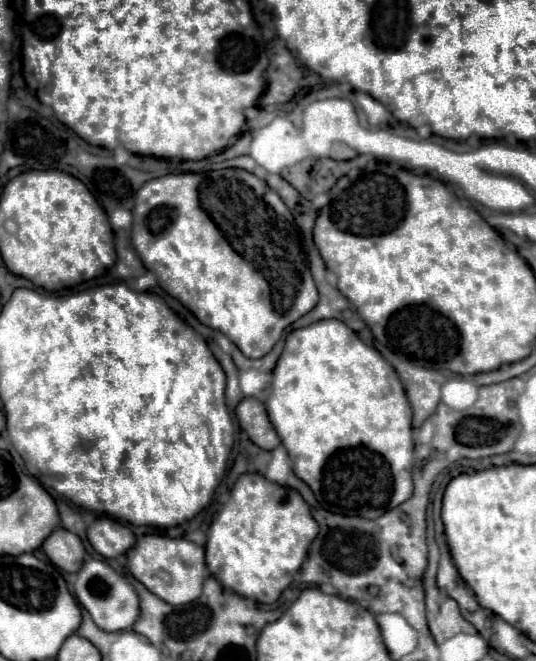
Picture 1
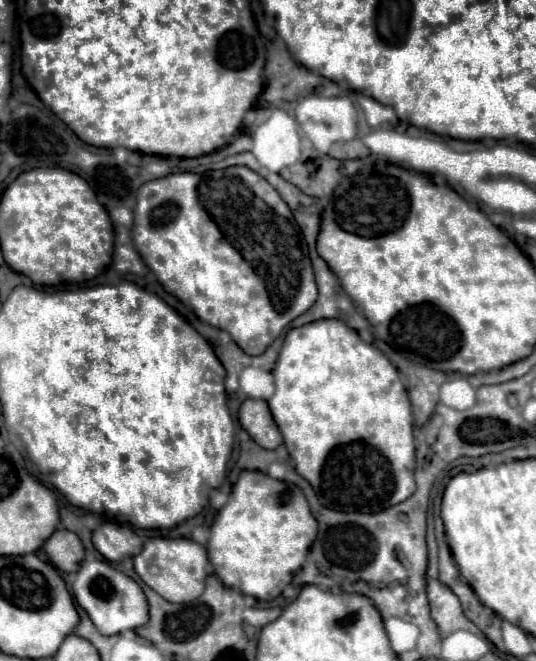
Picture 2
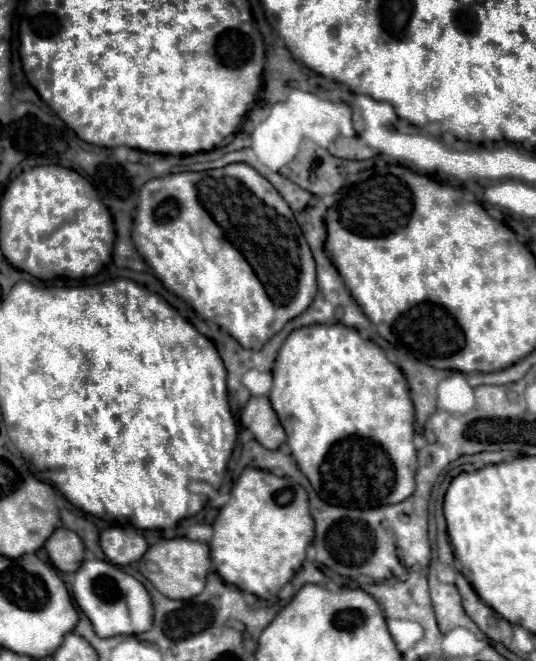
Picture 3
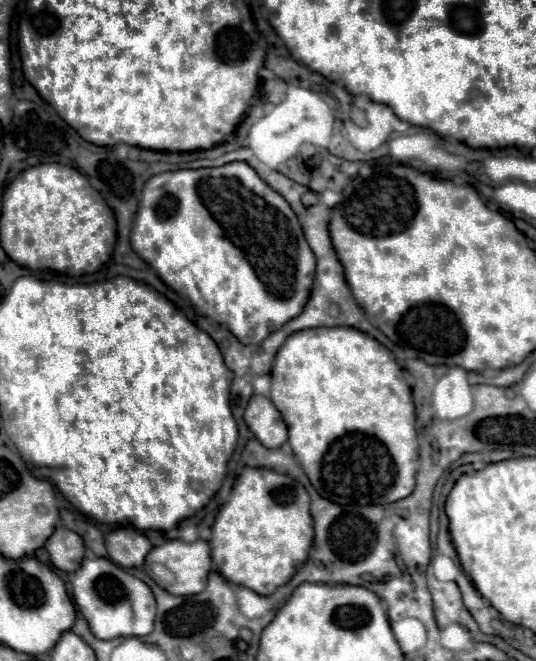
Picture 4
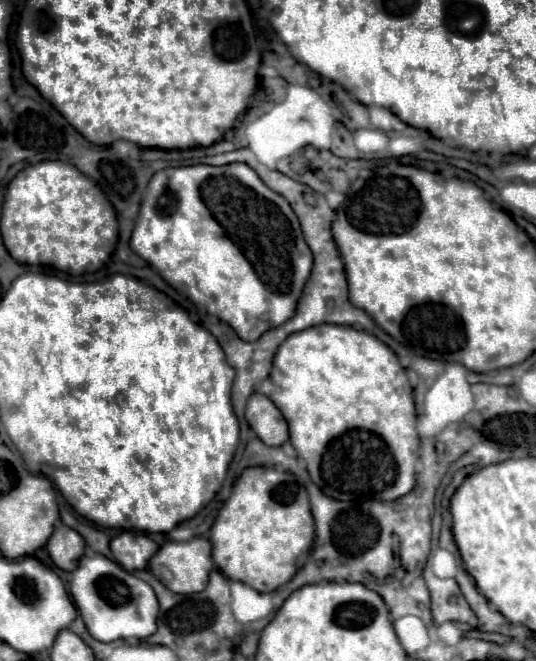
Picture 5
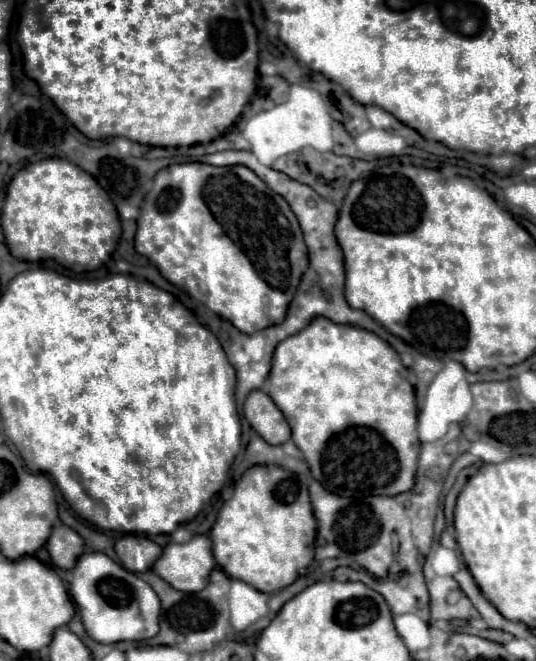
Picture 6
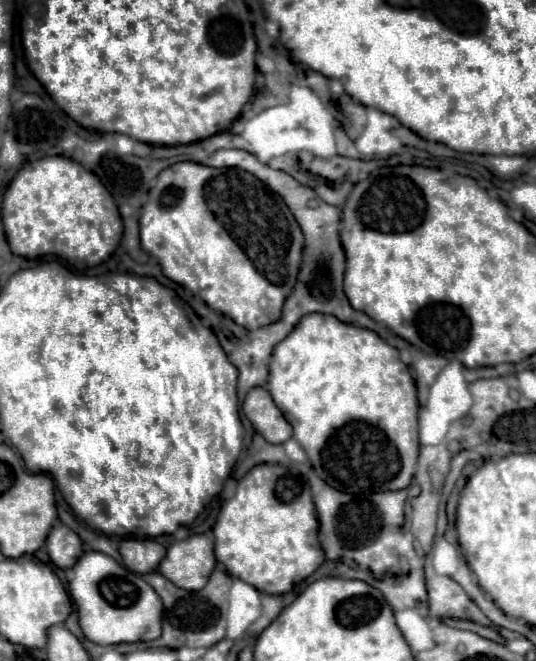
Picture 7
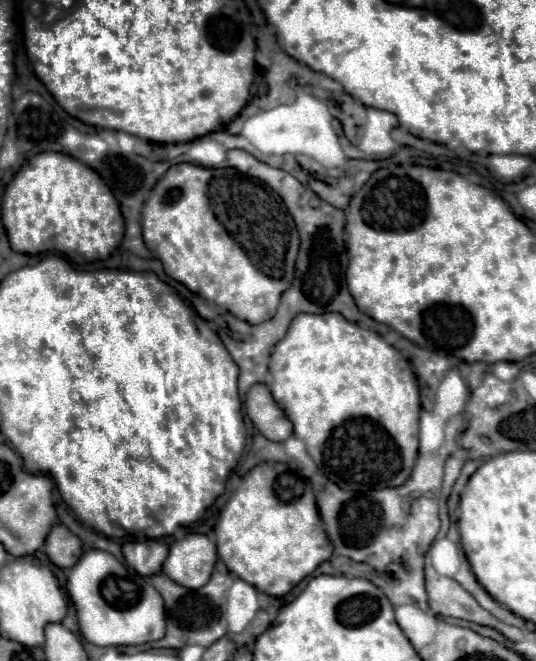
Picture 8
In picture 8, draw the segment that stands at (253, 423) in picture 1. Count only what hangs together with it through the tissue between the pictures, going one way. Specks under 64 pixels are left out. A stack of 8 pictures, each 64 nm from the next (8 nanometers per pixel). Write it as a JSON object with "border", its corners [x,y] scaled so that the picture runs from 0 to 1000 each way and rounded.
{"border":[[[474,581],[459,596],[459,626],[474,644],[507,669],[526,669],[545,660],[545,641],[511,608],[493,581]]]}

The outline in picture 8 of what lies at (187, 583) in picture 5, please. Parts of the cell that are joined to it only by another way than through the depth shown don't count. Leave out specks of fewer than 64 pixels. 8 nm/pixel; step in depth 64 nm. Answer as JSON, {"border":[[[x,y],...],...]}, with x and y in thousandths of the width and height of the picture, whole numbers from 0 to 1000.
{"border":[[[351,808],[317,826],[302,865],[343,890],[377,890],[403,853],[403,823],[381,808]]]}

